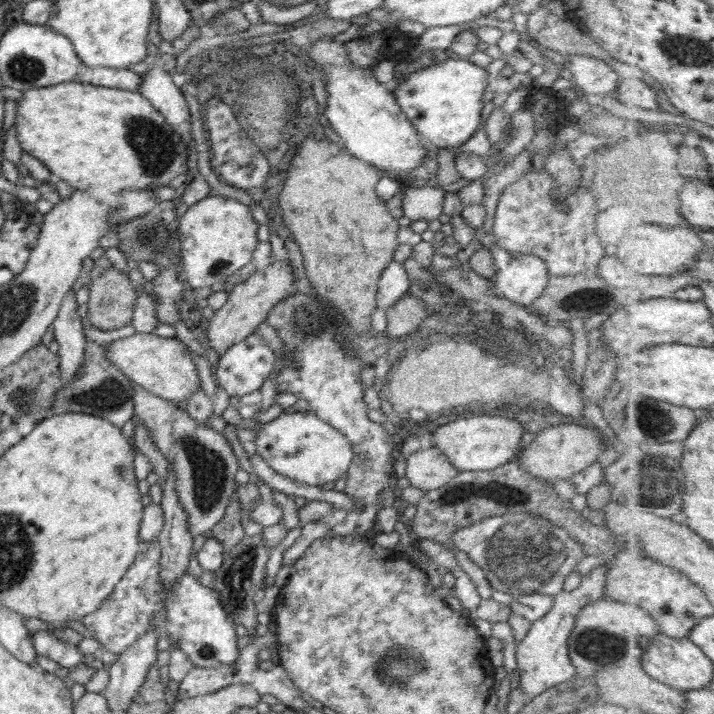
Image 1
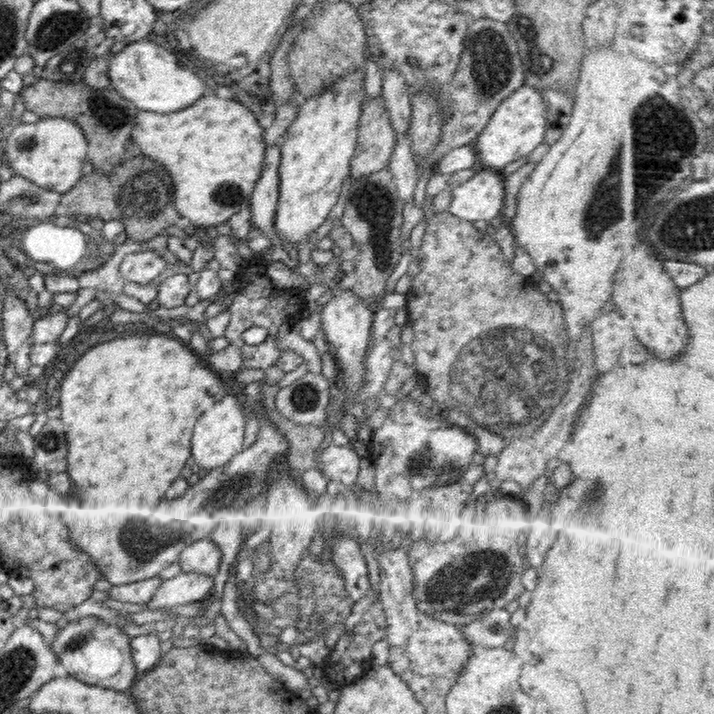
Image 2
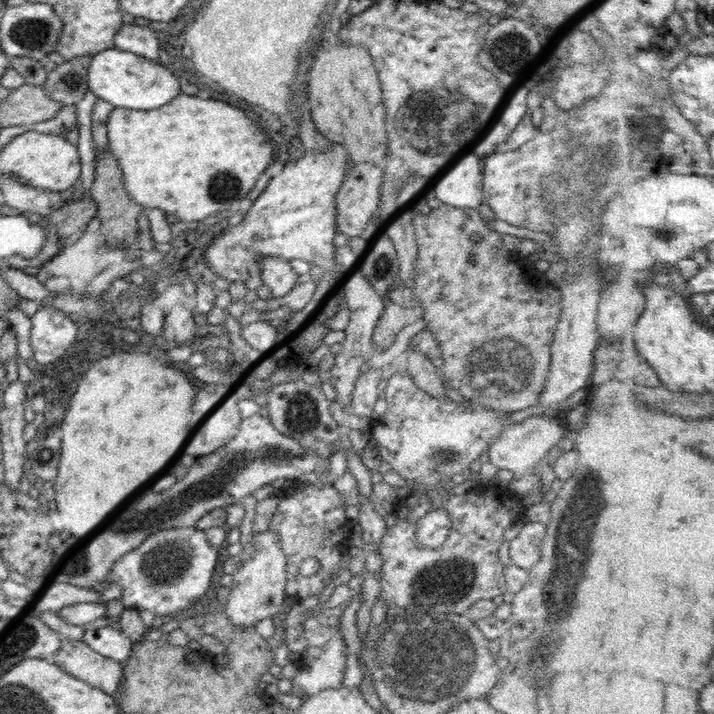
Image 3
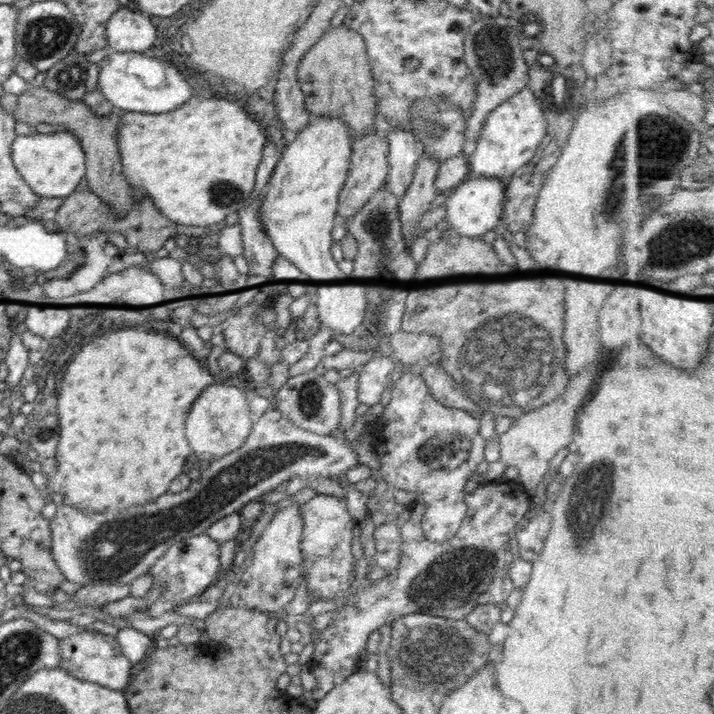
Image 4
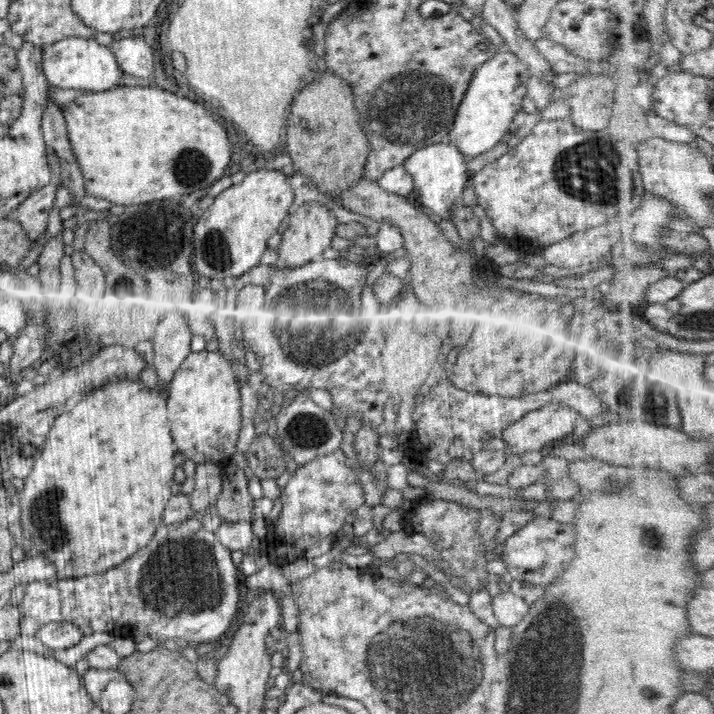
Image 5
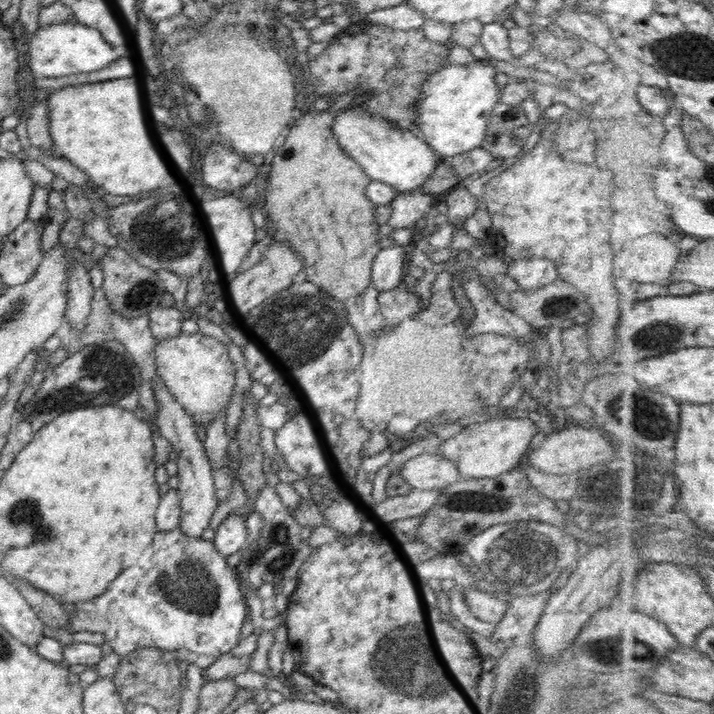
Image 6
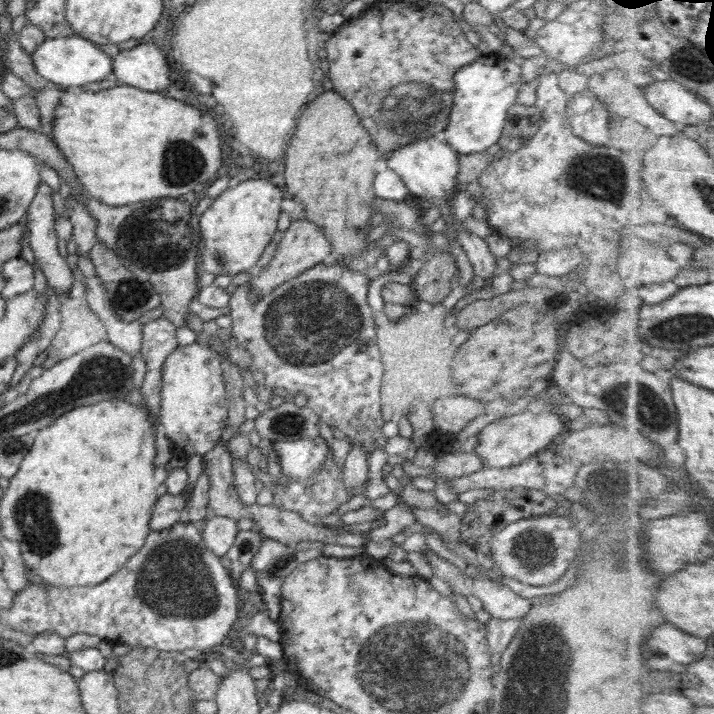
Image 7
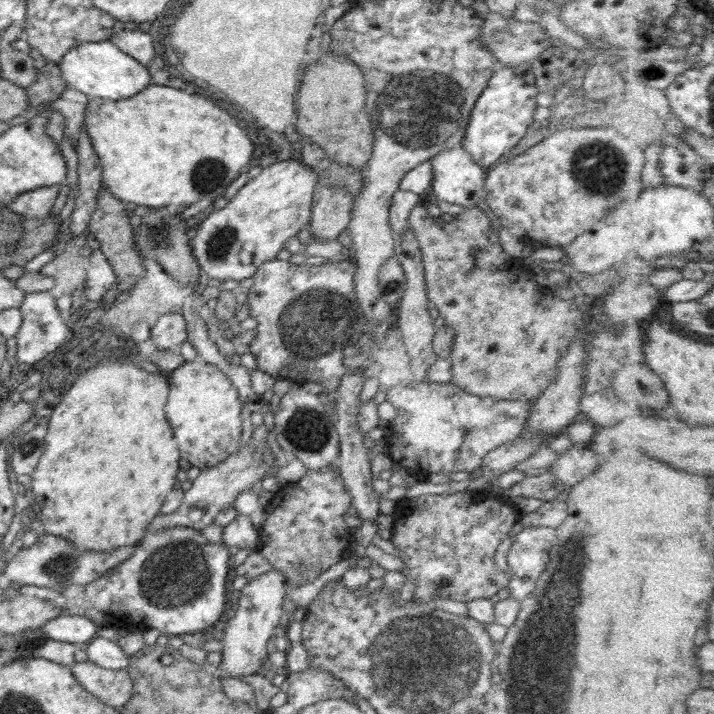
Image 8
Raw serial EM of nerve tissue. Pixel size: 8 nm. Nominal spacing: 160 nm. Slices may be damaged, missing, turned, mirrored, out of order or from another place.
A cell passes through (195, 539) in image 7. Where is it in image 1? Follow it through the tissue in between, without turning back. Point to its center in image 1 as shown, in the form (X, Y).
(192, 616)

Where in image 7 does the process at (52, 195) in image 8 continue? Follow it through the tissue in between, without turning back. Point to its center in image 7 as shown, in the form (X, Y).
(43, 240)

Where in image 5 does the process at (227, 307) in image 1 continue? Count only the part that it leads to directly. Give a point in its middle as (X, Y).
(311, 230)

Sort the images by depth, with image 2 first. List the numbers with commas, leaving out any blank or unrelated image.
2, 4, 3, 8, 5, 7, 6, 1

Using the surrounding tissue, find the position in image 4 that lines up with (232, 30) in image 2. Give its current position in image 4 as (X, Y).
(237, 35)

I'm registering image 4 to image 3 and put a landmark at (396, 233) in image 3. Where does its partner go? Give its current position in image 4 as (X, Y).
(406, 259)

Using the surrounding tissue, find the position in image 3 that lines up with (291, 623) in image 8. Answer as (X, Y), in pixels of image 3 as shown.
(284, 616)

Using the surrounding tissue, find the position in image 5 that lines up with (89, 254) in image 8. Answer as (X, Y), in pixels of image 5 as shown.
(83, 253)

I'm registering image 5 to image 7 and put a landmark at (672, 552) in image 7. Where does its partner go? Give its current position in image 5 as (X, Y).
(678, 553)

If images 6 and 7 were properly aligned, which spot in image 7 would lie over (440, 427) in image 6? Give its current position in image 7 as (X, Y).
(451, 421)

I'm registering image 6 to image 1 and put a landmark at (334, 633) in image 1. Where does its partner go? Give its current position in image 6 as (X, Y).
(347, 626)

